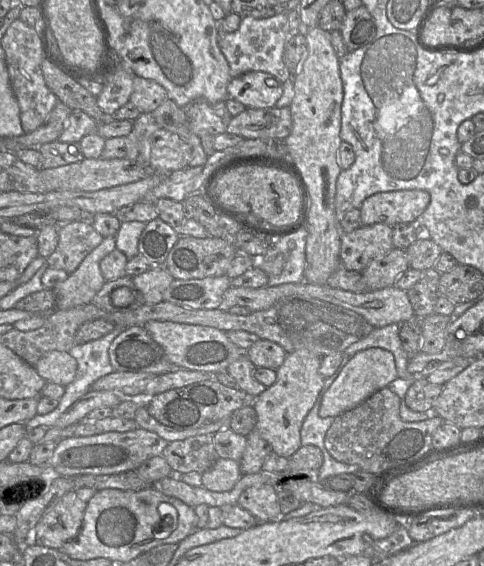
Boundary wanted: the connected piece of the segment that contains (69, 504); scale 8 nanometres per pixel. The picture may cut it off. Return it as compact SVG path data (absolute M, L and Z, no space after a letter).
M74 490L65 493L41 516L33 532L33 542L61 550L66 542L80 533L86 506Z

